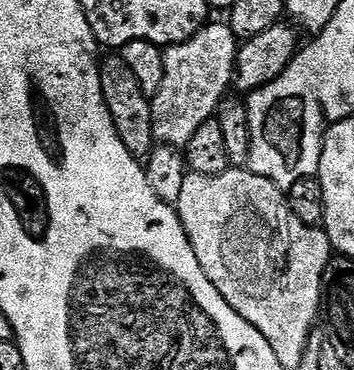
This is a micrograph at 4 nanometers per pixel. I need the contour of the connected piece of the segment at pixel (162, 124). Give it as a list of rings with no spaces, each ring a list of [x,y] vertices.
[[[213,25],[204,26],[191,40],[164,47],[163,84],[151,98],[153,136],[158,143],[184,148],[195,131],[216,115],[217,105],[234,85],[239,40],[229,25]]]

